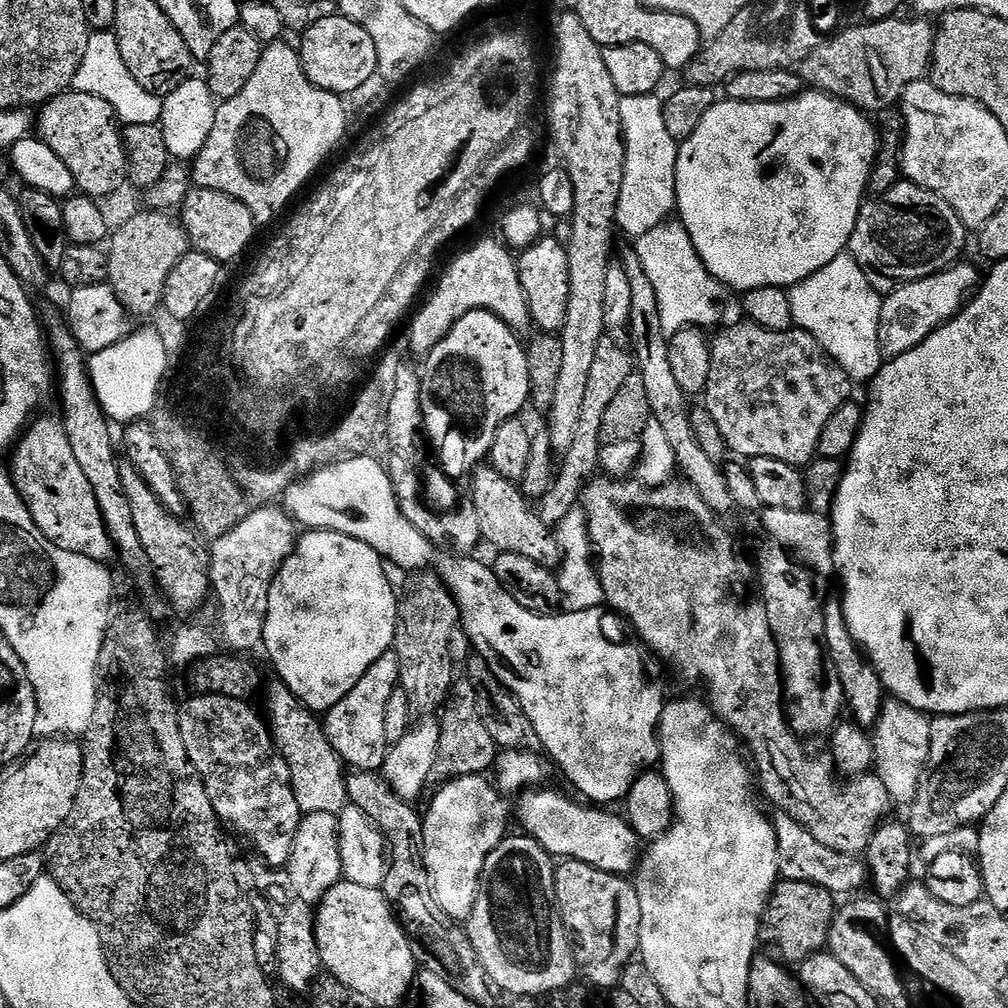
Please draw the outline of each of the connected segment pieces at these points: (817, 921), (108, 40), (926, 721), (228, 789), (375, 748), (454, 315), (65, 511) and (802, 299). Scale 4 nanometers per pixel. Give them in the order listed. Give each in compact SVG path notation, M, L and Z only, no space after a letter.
M781 879L772 889L772 894L768 897L768 906L764 909L764 918L760 926L763 947L765 944L777 961L788 966L799 966L816 953L825 951L832 920L837 911L837 897L822 886Z
M93 31L89 35L86 42L86 58L82 58L78 74L74 74L72 88L82 94L94 94L94 98L102 98L102 102L110 102L121 125L160 122L163 99L157 93L142 87L138 78L134 78L130 70L126 70L126 62L122 62L122 50L118 50L115 31Z
M885 699L884 711L876 722L872 744L876 747L875 775L886 782L886 790L892 801L897 805L911 805L930 768L932 720L925 713L906 706L898 699Z
M197 695L188 699L192 700L179 705L182 742L186 742L186 754L206 786L206 794L221 825L241 832L256 847L257 854L264 859L262 861L267 867L283 869L294 850L294 838L298 834L302 813L298 798L294 798L292 775L282 754L276 749L265 717L259 711L256 713L247 700Z
M389 650L366 670L366 674L362 674L354 690L350 690L342 702L329 708L323 717L324 733L328 735L330 746L349 769L357 772L380 772L383 769L390 747L386 738L386 706L399 683L400 663L395 651Z
M484 240L481 244L466 249L445 270L436 293L425 302L424 309L412 320L412 333L409 334L408 340L414 351L421 354L432 352L434 346L438 346L438 342L446 338L457 320L461 320L467 312L492 312L509 324L517 334L523 333L523 328L529 326L532 314L528 309L526 294L522 290L517 257L503 243L500 244Z
M52 416L39 420L17 439L11 449L10 475L14 486L30 510L38 530L42 530L42 534L46 534L58 550L107 565L108 559L117 555L117 550L112 535L104 525L98 498L94 498L94 486L86 482L82 466L78 466L78 461L74 459L74 449L70 446L70 438L66 438L63 423Z
M850 254L834 258L822 270L787 289L795 327L808 332L846 370L853 382L870 382L882 363L880 351L881 293Z

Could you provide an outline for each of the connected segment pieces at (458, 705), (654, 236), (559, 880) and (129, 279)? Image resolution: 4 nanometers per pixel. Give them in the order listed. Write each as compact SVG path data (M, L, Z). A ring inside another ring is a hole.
M467 678L457 679L446 701L440 720L438 758L432 767L433 777L440 782L456 780L459 776L484 776L495 765L498 747L490 736L479 713L478 694Z
M665 222L654 226L654 230L646 230L646 234L635 241L634 250L642 262L642 270L646 270L646 278L650 278L654 286L654 295L658 298L658 318L662 318L662 330L668 337L687 328L712 330L721 323L726 289L714 279L710 270L706 270L683 224Z
M561 859L556 864L556 907L564 920L569 937L574 941L576 967L596 988L612 990L620 983L620 975L637 959L642 934L642 906L638 890L631 879L615 872L598 870L581 860Z
M141 210L126 226L111 233L110 243L106 248L108 283L112 285L114 294L118 294L118 302L122 302L129 317L154 316L163 305L166 278L170 278L170 270L178 266L180 259L189 250L184 225L175 215L166 212Z

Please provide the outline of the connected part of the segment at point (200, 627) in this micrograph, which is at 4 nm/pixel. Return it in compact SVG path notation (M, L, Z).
M280 506L260 508L248 518L243 518L229 533L213 539L208 573L214 599L195 619L184 622L177 630L172 648L170 644L171 663L191 666L206 656L248 654L251 648L259 649L268 617L272 577L278 574L284 560L296 549L297 539L296 521Z

